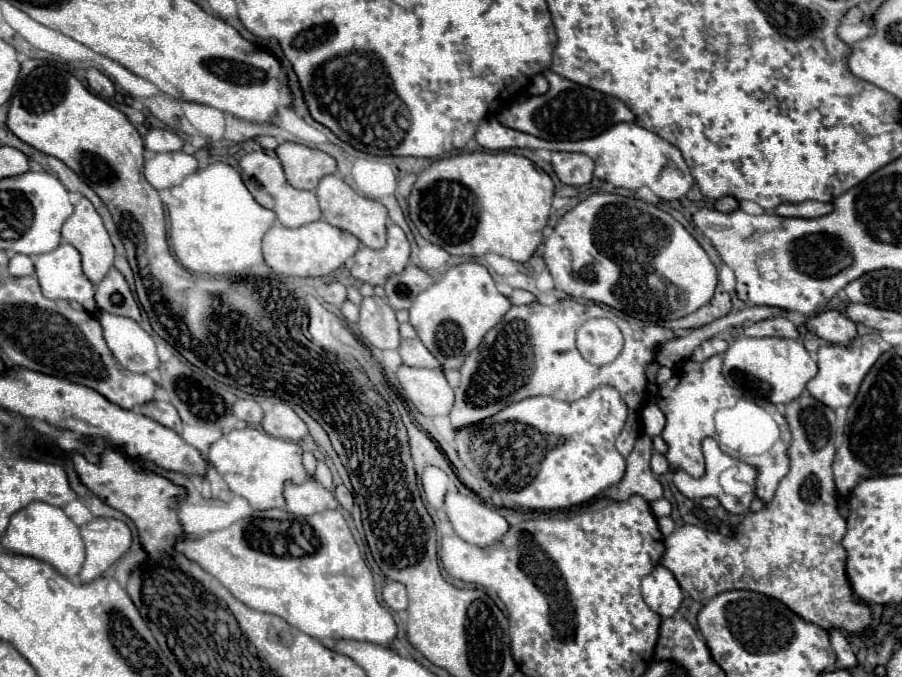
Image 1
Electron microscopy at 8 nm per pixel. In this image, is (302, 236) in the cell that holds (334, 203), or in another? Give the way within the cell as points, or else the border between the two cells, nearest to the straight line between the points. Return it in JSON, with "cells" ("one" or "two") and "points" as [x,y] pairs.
{"cells":"two","points":[[321,213],[323,213],[323,219],[327,223],[352,233],[360,241]]}

